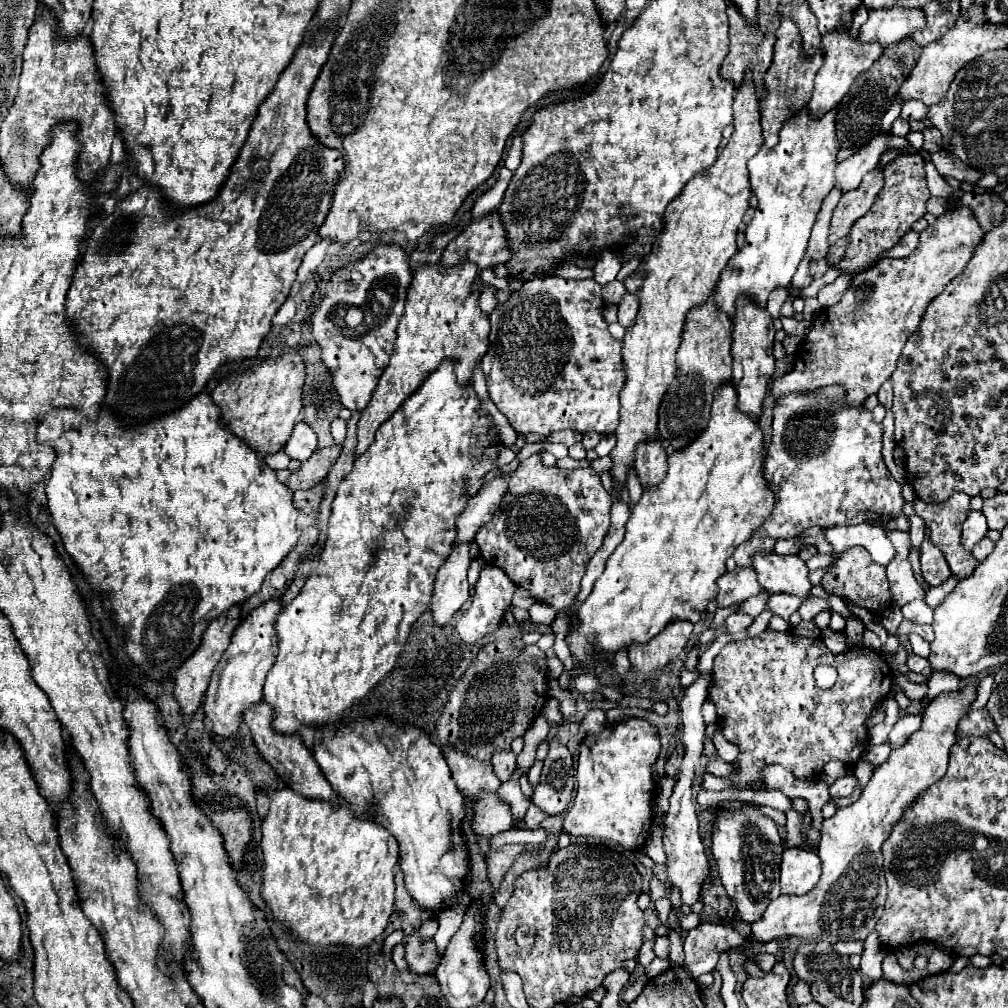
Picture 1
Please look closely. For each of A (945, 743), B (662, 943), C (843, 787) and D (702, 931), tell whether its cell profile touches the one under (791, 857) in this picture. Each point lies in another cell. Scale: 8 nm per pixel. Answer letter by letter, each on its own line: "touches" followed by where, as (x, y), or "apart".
A: touches (815, 884)
B: apart
C: apart
D: apart

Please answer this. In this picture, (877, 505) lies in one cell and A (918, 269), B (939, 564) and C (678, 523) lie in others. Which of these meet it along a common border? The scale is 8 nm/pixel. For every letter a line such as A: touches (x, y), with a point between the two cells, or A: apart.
A: touches (822, 387)
B: apart
C: touches (771, 510)

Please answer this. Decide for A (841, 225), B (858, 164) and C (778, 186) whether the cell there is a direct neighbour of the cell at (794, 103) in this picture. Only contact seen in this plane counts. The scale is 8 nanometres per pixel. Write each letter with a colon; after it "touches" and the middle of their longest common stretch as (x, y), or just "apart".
A: apart
B: apart
C: touches (781, 128)

